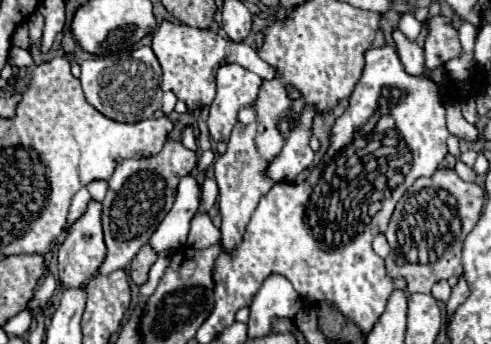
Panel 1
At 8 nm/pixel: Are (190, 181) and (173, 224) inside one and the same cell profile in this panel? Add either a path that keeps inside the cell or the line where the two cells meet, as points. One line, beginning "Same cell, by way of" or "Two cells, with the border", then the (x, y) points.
Same cell, by way of (181, 203)

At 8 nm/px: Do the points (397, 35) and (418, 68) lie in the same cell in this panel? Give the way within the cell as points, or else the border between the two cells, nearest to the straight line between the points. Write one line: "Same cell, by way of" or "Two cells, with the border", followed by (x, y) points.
Same cell, by way of (413, 64)

